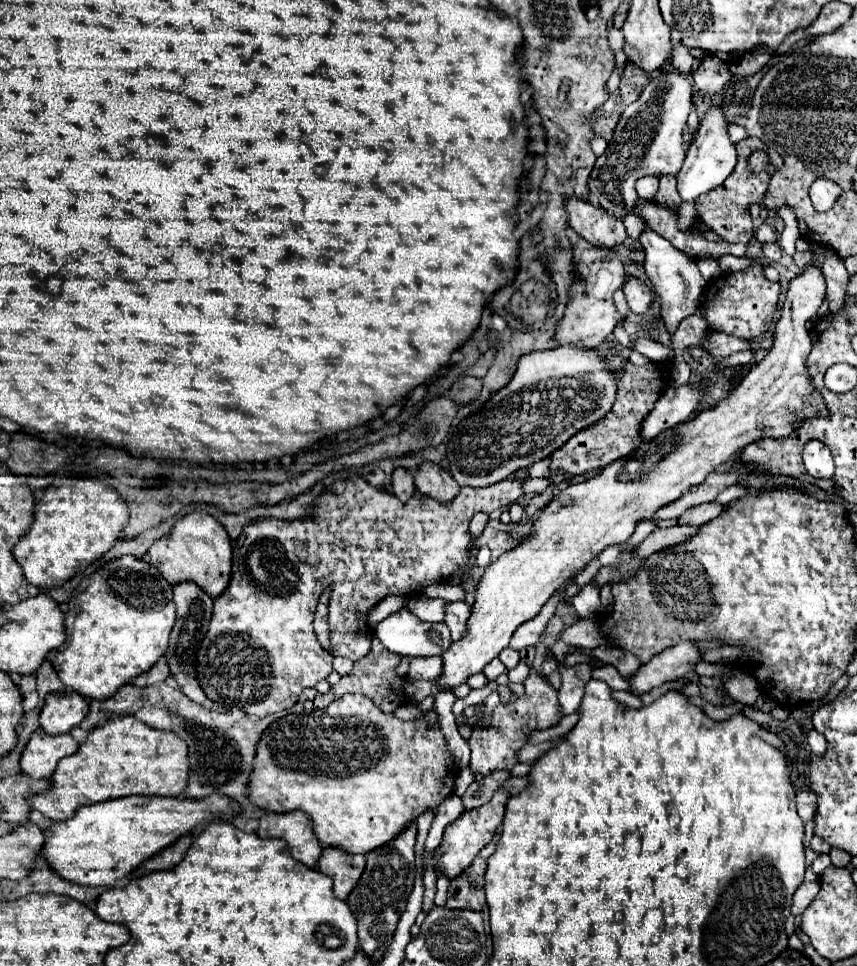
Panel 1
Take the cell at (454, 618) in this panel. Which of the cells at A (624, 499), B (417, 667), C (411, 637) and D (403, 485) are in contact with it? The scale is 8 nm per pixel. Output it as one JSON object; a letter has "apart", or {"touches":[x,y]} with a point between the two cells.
{"A":{"touches":[465,627]},"B":"apart","C":{"touches":[448,629]},"D":"apart"}

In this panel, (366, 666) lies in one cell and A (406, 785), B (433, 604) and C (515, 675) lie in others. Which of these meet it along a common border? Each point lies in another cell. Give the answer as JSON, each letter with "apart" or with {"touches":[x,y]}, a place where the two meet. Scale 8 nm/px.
{"A":{"touches":[365,696]},"B":"apart","C":"apart"}

